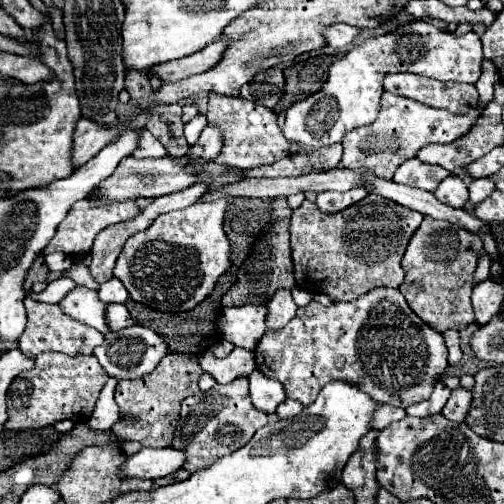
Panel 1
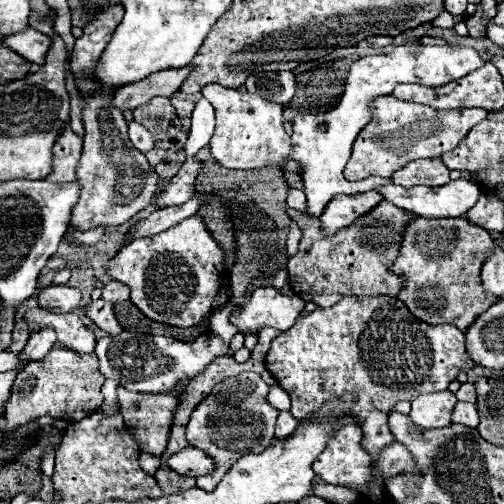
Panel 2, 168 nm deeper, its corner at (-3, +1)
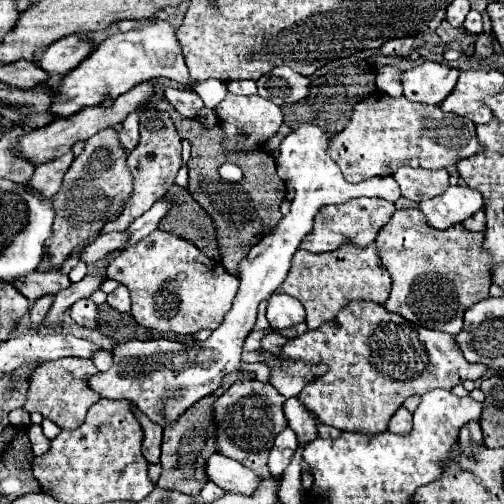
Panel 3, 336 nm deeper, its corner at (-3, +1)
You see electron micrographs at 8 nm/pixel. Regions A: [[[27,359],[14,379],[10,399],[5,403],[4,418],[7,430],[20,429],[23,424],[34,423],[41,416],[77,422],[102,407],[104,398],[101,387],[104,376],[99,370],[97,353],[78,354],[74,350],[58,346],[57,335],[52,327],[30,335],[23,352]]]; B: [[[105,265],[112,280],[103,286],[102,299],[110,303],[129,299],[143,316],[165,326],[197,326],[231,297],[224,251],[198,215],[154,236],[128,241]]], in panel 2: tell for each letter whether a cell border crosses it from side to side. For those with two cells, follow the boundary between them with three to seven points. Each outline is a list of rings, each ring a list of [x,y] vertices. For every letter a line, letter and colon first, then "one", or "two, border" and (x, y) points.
A: two, border (57, 346), (53, 346), (40, 359), (27, 361)
B: two, border (112, 280), (117, 279), (128, 288), (129, 298)

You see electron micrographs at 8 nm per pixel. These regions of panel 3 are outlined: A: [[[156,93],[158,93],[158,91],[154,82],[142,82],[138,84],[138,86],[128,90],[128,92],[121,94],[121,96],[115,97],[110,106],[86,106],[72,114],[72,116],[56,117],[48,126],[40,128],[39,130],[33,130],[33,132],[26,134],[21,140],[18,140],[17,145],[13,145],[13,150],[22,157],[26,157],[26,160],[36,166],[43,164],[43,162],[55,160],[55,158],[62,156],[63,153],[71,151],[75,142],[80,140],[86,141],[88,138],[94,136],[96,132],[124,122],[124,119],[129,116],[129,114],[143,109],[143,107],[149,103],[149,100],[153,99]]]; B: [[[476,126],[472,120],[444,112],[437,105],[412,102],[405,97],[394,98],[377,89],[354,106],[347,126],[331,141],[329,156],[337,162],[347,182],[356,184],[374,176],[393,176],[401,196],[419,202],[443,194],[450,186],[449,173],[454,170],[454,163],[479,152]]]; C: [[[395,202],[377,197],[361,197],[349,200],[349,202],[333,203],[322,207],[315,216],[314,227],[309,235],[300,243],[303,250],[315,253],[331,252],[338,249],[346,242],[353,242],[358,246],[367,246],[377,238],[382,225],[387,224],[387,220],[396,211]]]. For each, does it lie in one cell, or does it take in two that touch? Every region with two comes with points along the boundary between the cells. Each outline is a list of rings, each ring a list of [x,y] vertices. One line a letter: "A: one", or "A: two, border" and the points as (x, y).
A: one
B: two, border (449, 170), (447, 168), (433, 169), (401, 165), (393, 175)
C: one

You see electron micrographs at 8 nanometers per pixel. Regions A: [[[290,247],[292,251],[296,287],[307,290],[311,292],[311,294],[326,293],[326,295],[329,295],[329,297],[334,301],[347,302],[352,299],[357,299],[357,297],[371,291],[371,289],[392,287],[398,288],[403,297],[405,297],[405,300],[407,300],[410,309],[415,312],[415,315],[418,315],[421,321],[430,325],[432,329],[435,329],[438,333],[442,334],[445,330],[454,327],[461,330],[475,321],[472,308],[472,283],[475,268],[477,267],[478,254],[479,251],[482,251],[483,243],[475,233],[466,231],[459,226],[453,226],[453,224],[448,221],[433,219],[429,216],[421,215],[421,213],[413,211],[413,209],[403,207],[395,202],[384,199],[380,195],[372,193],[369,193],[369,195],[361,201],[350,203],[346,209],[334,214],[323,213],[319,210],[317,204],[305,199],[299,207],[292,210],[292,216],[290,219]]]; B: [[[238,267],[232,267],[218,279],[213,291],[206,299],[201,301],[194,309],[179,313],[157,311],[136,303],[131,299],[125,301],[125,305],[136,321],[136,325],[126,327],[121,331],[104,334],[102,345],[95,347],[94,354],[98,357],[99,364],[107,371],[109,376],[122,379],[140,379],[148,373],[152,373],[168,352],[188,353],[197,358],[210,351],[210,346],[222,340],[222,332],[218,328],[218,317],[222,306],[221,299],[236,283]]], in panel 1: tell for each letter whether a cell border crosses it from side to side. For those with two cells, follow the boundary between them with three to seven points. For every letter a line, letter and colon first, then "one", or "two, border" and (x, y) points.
A: two, border (424, 216), (408, 240), (401, 257), (400, 265), (404, 276), (398, 288)
B: two, border (136, 324), (138, 323), (154, 330), (165, 341), (169, 350)

